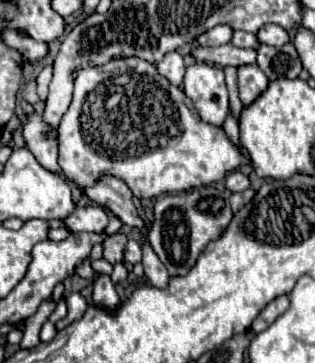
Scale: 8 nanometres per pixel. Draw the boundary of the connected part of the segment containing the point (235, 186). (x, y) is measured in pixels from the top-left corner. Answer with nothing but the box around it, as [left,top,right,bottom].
[226,169,250,193]

